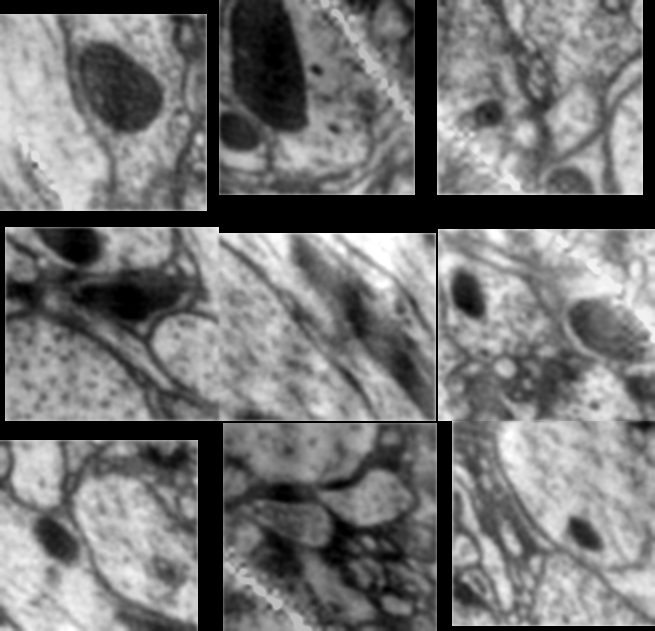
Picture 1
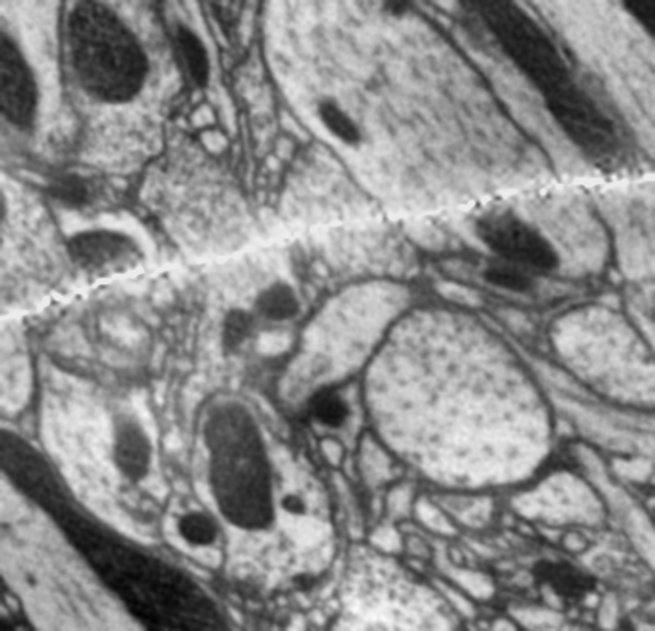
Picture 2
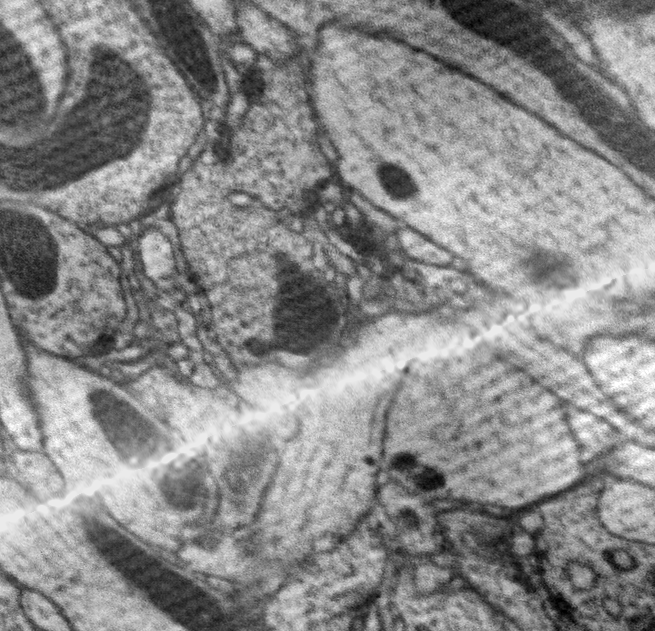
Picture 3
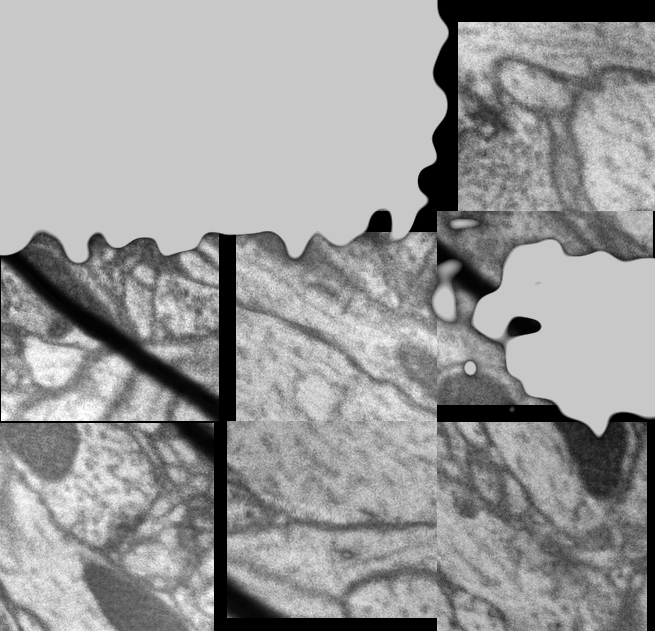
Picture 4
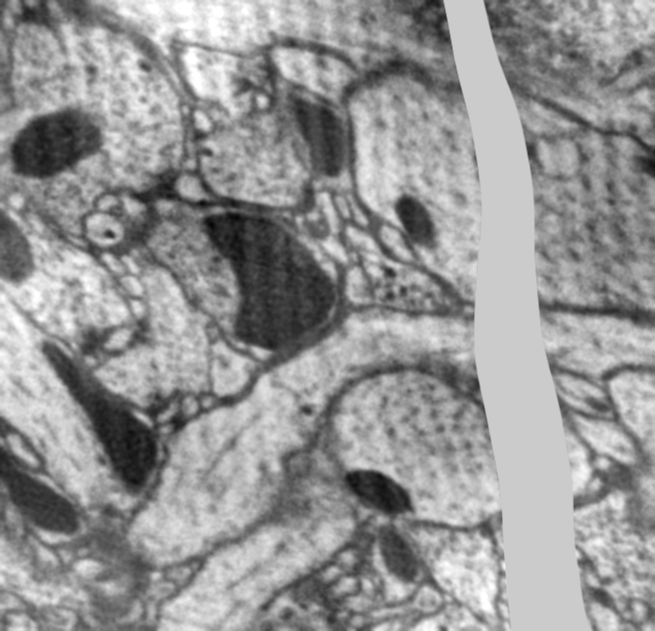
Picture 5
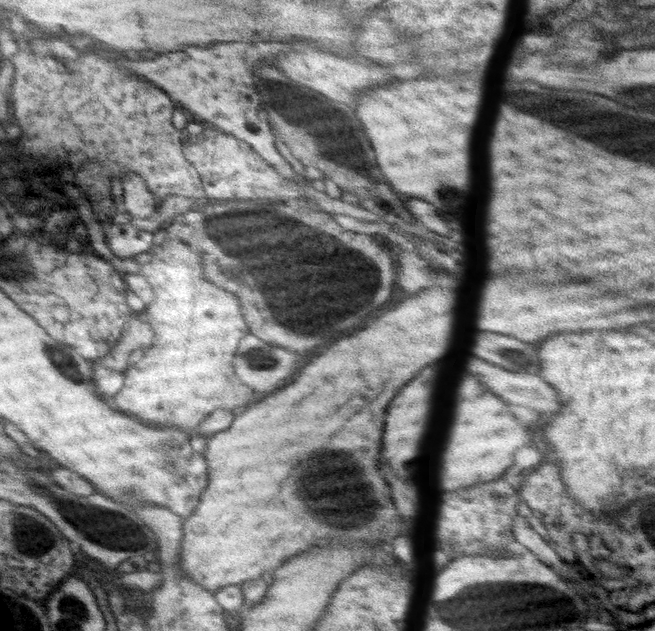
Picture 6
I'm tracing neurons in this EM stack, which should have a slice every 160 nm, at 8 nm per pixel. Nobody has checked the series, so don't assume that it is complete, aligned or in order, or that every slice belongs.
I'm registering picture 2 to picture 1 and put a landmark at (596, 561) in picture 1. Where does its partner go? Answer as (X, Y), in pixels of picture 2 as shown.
(337, 136)

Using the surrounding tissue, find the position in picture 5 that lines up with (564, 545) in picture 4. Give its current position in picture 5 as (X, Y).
(98, 557)

